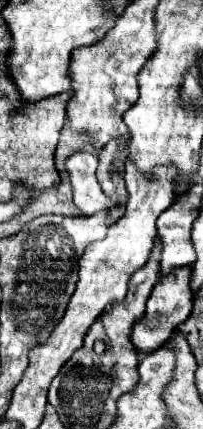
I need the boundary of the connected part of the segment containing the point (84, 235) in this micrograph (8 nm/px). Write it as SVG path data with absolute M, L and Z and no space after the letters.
M95 215L93 221L61 221L65 225L65 231L73 241L97 241L107 235L107 225L105 225L105 215Z

